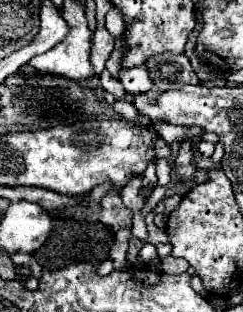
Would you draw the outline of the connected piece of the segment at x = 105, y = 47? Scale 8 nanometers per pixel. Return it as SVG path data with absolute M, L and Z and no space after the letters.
M98 29L96 33L94 33L94 45L92 45L92 53L90 53L90 61L92 61L92 65L94 65L94 71L96 71L96 75L100 77L100 73L102 73L102 69L104 69L104 63L106 63L106 59L110 57L110 53L112 53L112 49L114 49L115 38L112 37L106 29Z

